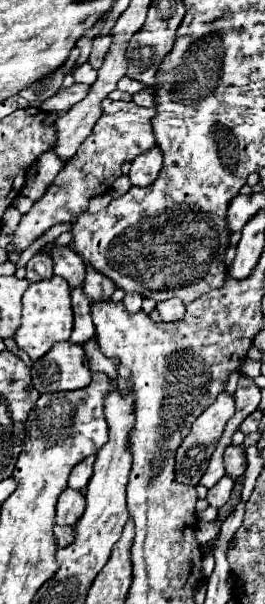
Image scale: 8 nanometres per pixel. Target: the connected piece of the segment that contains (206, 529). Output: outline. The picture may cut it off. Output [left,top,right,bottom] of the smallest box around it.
[196,521,220,545]

